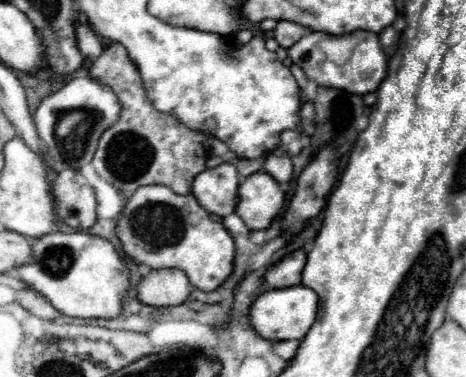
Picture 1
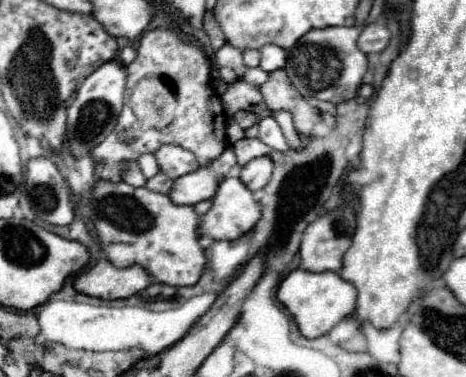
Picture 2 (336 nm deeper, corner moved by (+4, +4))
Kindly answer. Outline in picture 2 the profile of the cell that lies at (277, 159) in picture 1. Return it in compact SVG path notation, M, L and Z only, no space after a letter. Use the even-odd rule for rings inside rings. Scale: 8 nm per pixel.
M260 156L260 158L250 160L242 168L240 180L244 180L244 184L248 184L248 188L252 188L252 192L256 192L270 182L272 170L274 170L274 162L268 156Z

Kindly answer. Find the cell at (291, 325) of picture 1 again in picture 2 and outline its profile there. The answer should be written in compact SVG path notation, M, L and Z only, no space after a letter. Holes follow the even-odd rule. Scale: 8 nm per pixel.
M296 268L280 282L276 290L276 298L292 314L302 336L318 338L318 336L324 336L330 328L334 328L338 322L342 322L346 316L354 312L356 288L350 282L342 280L336 272L314 274L314 272L304 272L302 268Z

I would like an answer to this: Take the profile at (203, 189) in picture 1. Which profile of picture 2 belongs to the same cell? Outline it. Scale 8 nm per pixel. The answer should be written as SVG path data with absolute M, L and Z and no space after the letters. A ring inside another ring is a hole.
M228 146L216 160L200 166L198 170L184 174L174 180L170 198L180 206L194 206L202 200L210 200L216 194L218 184L228 176L230 168L236 164L236 154Z

